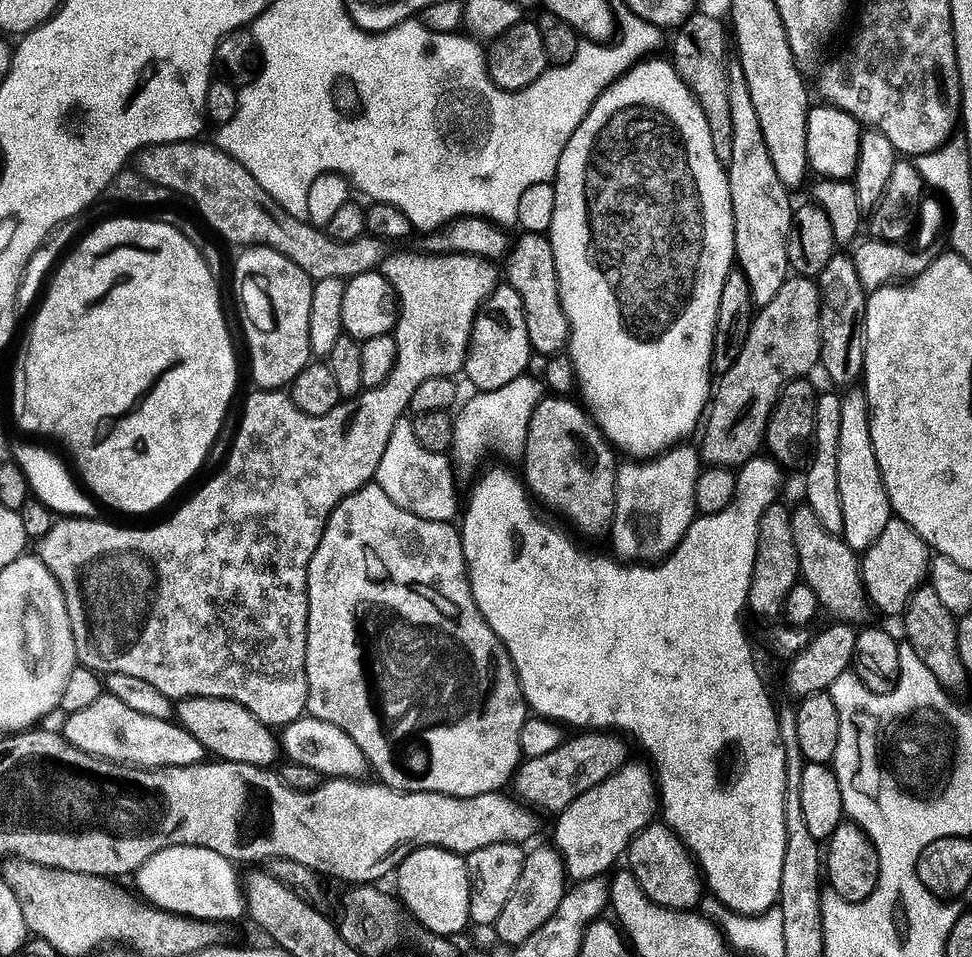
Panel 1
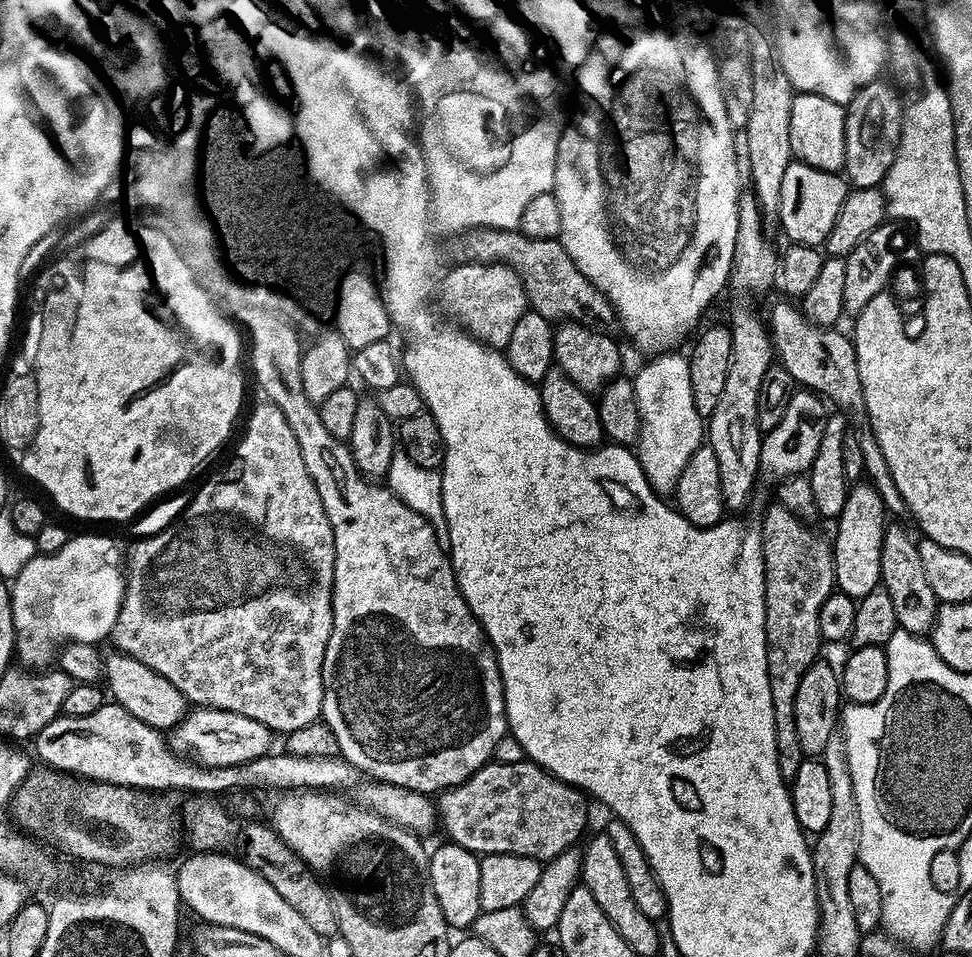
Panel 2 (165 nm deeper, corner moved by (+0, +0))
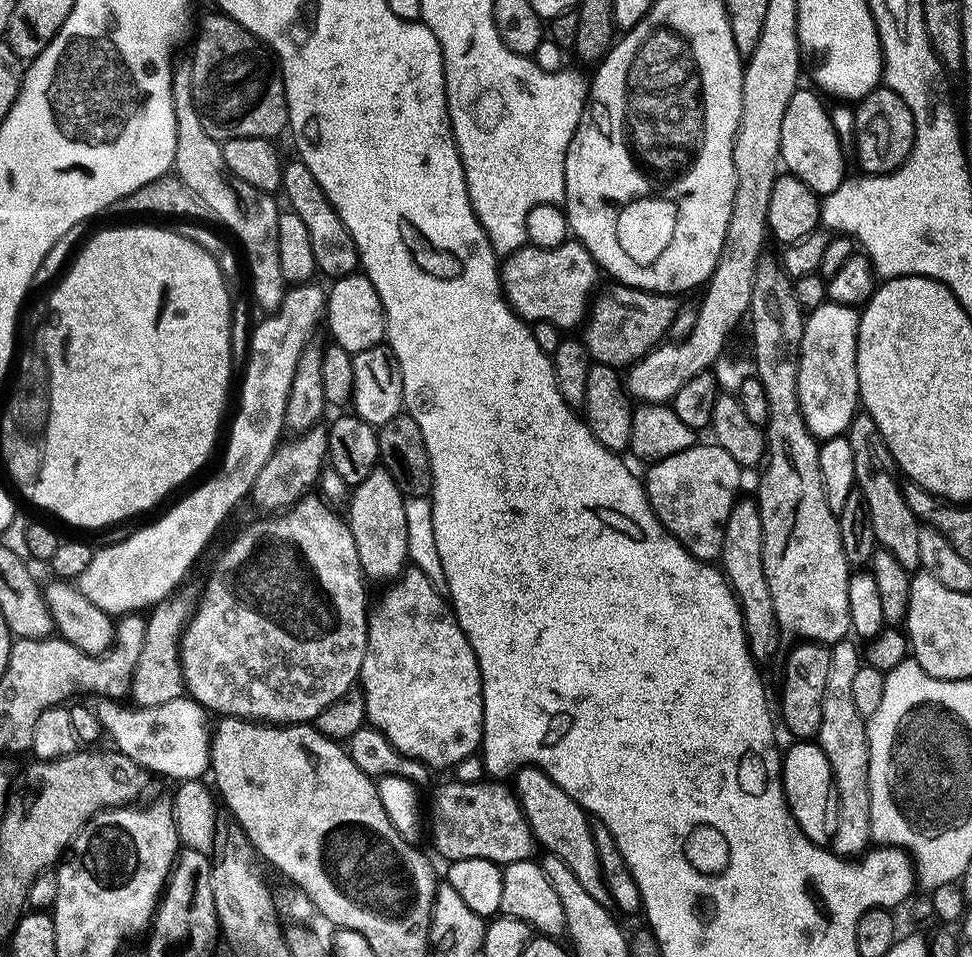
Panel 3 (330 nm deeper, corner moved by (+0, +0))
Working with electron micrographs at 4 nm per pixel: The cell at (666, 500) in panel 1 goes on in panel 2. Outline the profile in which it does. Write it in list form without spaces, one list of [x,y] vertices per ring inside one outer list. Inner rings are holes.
[[[680,352],[655,357],[634,378],[636,405],[640,416],[640,438],[636,443],[637,458],[657,495],[673,495],[690,459],[704,446],[706,422],[694,406],[690,358]]]

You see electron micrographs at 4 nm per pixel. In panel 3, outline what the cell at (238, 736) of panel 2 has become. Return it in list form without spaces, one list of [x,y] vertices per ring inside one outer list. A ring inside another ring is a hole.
[[[188,696],[176,699],[172,710],[178,710],[178,728],[111,728],[107,733],[124,756],[138,762],[149,773],[158,773],[181,783],[203,779],[211,771],[214,734],[211,726],[206,725],[210,714]]]

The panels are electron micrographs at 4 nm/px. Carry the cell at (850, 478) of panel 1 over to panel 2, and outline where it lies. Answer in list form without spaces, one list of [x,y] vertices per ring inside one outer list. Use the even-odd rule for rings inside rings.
[[[862,482],[849,491],[846,508],[836,522],[838,530],[832,545],[837,589],[856,602],[868,597],[883,583],[881,560],[888,529],[886,518],[888,519],[887,508],[872,485]]]

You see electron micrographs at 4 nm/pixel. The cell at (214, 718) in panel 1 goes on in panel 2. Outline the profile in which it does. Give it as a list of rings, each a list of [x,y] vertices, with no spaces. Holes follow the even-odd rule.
[[[119,650],[113,653],[112,657],[109,655],[104,661],[103,679],[106,684],[108,680],[107,695],[130,714],[134,714],[138,722],[150,726],[155,732],[168,734],[177,729],[190,713],[190,705],[182,690],[178,690],[174,682],[166,682],[166,678],[150,670],[150,666],[142,666],[142,662],[124,655]]]

